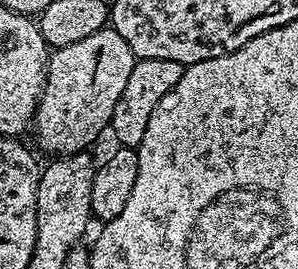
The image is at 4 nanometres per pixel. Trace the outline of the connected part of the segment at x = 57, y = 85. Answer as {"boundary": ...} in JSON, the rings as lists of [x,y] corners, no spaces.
{"boundary":[[[103,29],[92,33],[92,37],[84,37],[84,41],[75,41],[73,45],[64,45],[57,48],[49,56],[46,64],[46,84],[42,86],[42,95],[38,99],[38,112],[34,114],[34,122],[32,124],[32,135],[38,138],[38,143],[46,151],[51,151],[49,154],[54,157],[63,155],[76,155],[90,149],[90,146],[97,141],[102,135],[102,130],[105,132],[110,125],[110,118],[116,109],[116,101],[120,101],[120,93],[124,93],[124,85],[128,85],[128,76],[132,73],[135,65],[135,57],[132,49],[128,49],[128,41],[124,41],[124,37],[120,37],[120,33],[116,33],[113,29]]]}

